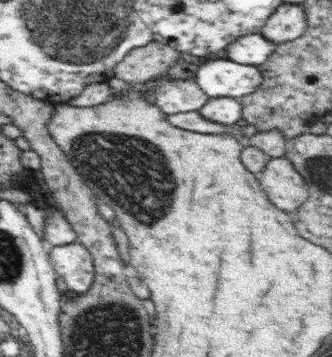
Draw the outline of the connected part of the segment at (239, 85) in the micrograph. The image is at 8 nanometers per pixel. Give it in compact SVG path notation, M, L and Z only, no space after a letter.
M217 58L198 65L193 80L206 96L240 100L259 88L262 74L257 66L242 65L228 58Z

